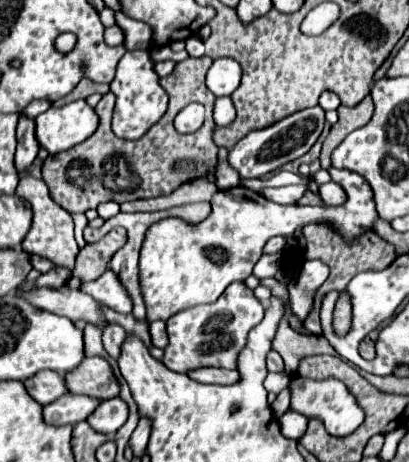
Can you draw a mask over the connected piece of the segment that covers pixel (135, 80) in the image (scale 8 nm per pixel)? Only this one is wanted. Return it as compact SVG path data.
M150 49L146 51L128 51L116 69L116 77L110 83L110 91L116 95L116 109L112 119L112 131L122 139L138 139L144 135L160 117L166 113L168 95L158 83L158 75L152 69L154 61L150 59Z

